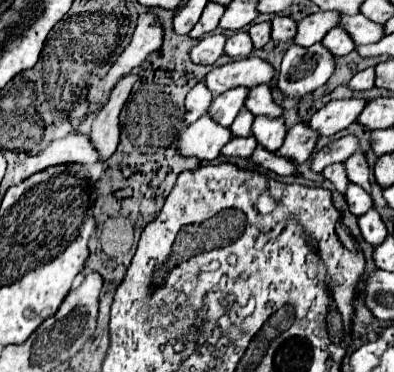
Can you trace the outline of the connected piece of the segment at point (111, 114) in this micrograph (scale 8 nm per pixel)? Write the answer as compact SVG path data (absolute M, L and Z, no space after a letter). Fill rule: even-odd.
M134 69L134 73L124 75L112 89L110 99L102 105L98 117L92 125L90 139L92 139L94 147L98 149L102 161L106 161L120 143L120 111L122 111L124 103L128 101L128 95L136 81L138 81L138 69Z

